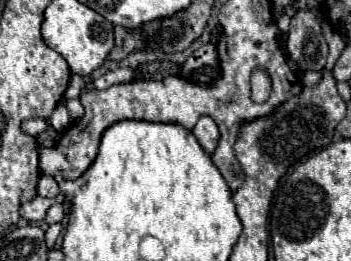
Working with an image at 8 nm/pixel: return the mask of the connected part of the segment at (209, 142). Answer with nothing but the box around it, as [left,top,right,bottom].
[193,117,219,155]

